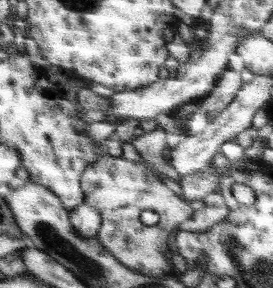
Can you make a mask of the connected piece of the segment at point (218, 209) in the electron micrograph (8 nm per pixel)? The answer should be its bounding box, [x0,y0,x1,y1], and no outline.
[181,191,230,231]

